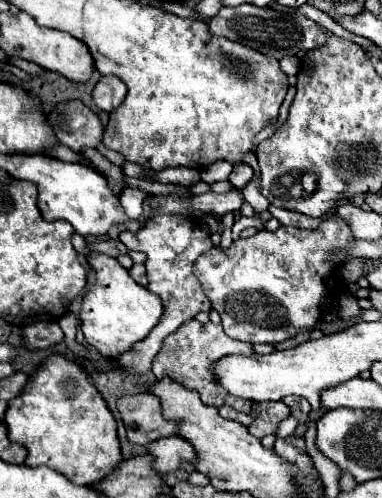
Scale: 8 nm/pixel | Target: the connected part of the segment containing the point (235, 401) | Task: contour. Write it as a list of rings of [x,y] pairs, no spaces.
[[[196,318],[184,322],[184,326],[180,326],[176,332],[172,332],[160,352],[156,354],[154,362],[152,362],[152,372],[158,380],[162,380],[164,376],[176,380],[178,384],[190,388],[190,390],[198,390],[200,392],[200,398],[204,404],[212,404],[212,406],[232,406],[244,414],[252,414],[254,412],[254,406],[258,402],[252,402],[252,400],[244,400],[244,398],[236,398],[232,394],[226,394],[226,390],[214,380],[214,374],[212,374],[212,364],[218,362],[220,358],[224,356],[232,356],[232,354],[242,354],[242,356],[252,356],[254,352],[254,346],[248,344],[248,342],[240,342],[240,340],[234,340],[234,338],[228,338],[224,334],[224,328],[222,324],[214,324],[214,322],[198,322]]]

